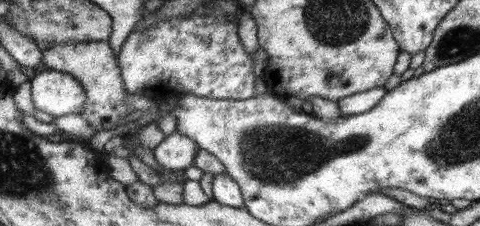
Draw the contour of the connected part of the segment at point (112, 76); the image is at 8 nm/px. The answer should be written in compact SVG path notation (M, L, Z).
M107 40L54 44L41 51L41 62L48 69L66 72L78 79L87 97L80 115L95 131L114 129L128 122L124 116L131 109L123 101L126 91L121 70Z

